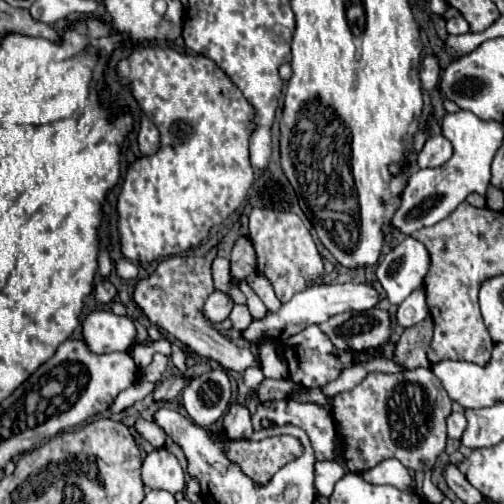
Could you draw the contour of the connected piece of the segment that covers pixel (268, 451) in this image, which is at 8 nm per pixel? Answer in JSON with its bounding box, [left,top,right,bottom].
[226,436,302,484]

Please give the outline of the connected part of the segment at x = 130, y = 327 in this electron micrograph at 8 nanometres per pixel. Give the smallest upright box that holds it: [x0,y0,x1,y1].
[84,310,136,354]

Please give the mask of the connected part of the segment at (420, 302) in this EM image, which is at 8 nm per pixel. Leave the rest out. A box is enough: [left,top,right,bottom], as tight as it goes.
[396,288,428,326]

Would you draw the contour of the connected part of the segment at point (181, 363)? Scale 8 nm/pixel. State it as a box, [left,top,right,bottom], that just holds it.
[171,344,187,374]

